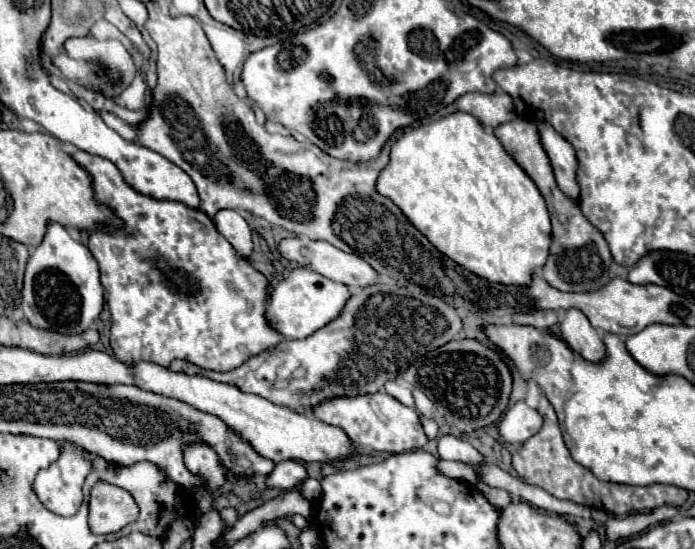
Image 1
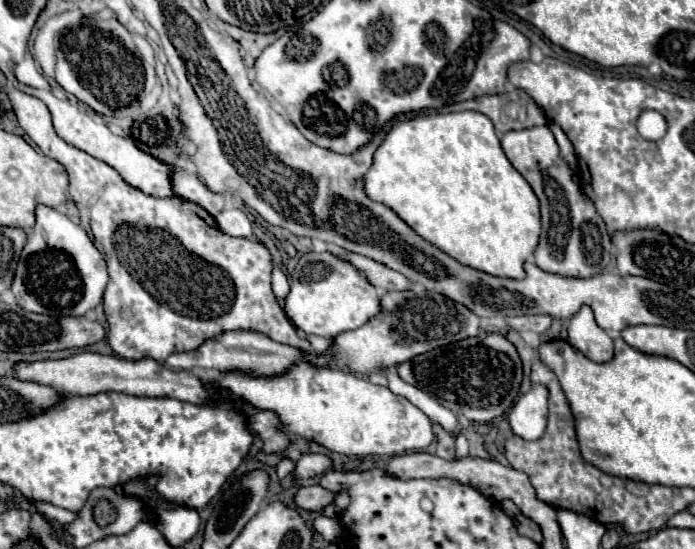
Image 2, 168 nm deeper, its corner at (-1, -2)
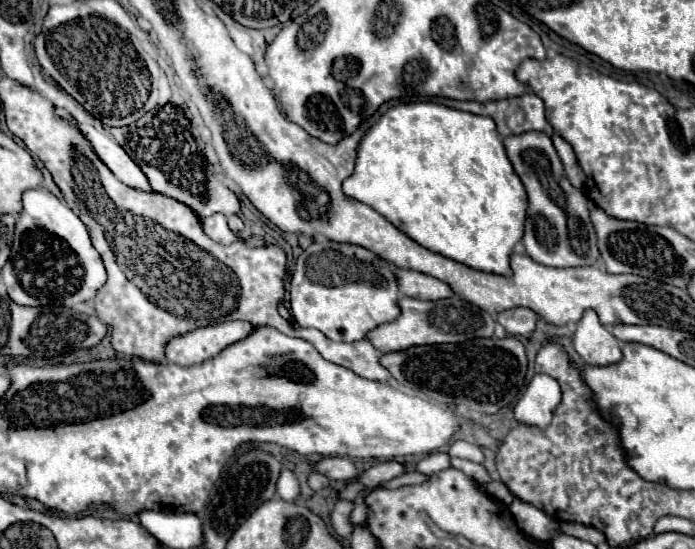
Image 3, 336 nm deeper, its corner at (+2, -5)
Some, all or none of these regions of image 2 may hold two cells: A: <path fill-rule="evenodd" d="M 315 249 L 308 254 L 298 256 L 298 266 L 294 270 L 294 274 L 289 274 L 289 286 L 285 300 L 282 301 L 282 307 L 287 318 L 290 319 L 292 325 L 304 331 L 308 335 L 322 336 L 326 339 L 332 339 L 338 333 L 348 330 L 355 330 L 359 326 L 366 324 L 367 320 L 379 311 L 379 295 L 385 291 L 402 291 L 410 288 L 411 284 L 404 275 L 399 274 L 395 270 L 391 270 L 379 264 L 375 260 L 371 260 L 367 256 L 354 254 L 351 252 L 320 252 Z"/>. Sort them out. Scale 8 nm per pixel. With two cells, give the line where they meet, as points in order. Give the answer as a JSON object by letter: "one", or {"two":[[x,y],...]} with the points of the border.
{"A":{"two":[[335,253],[348,262],[381,292]]}}

